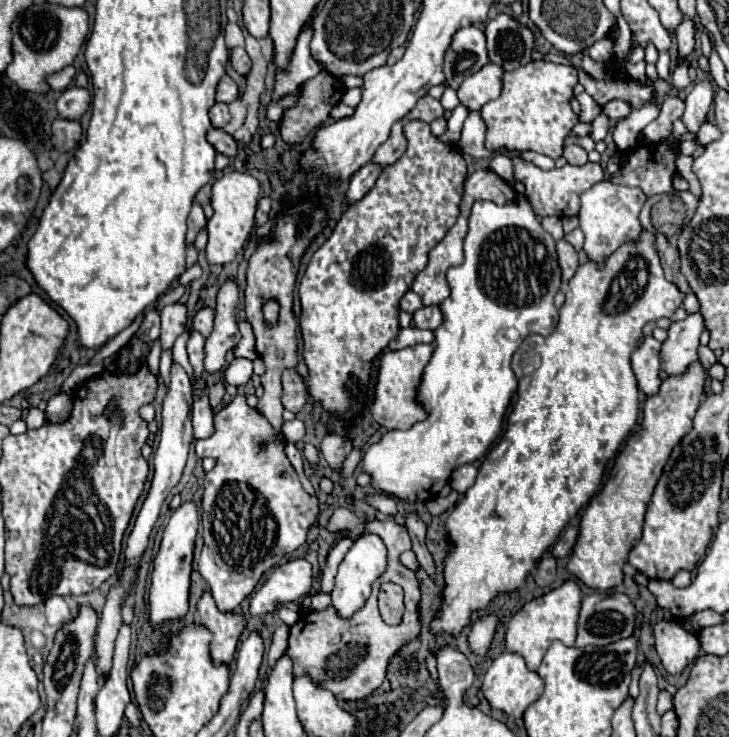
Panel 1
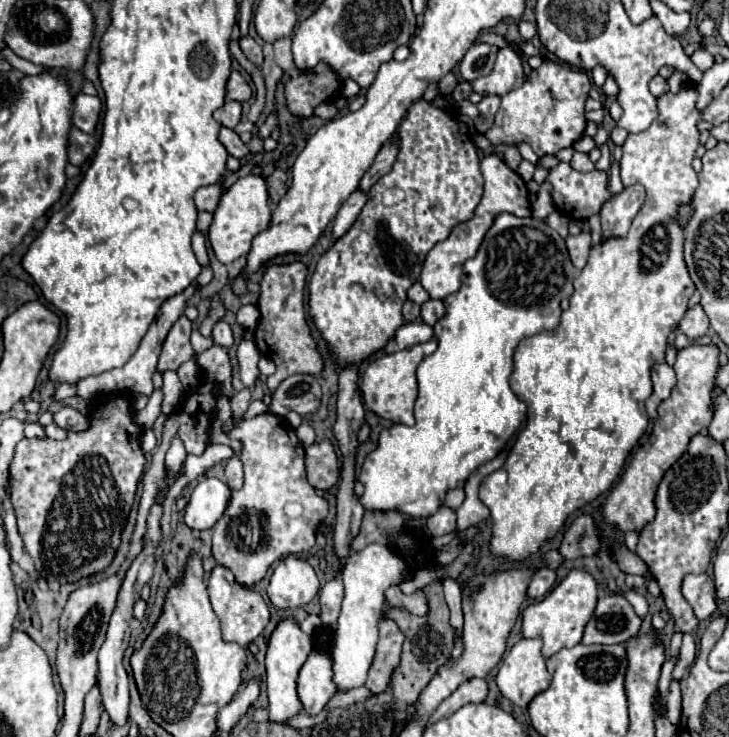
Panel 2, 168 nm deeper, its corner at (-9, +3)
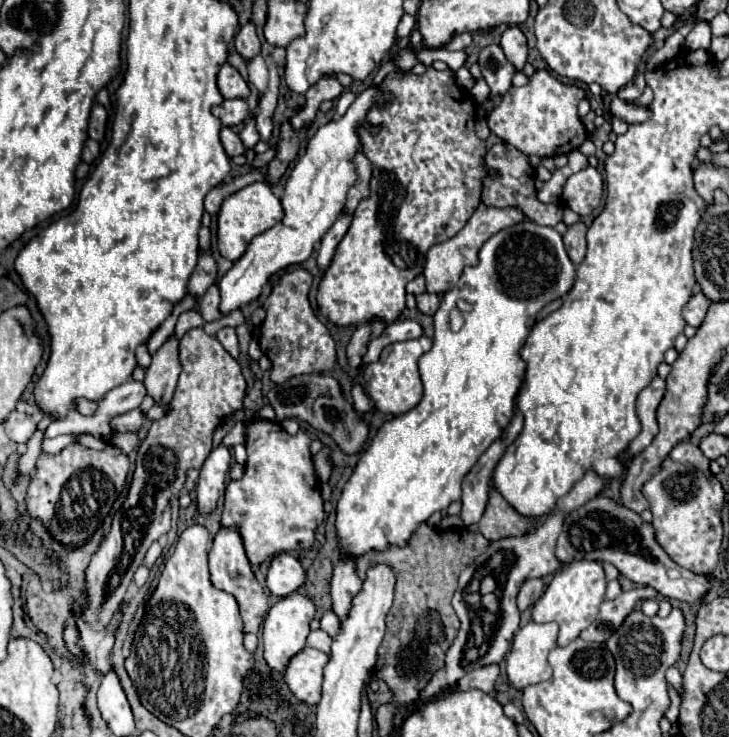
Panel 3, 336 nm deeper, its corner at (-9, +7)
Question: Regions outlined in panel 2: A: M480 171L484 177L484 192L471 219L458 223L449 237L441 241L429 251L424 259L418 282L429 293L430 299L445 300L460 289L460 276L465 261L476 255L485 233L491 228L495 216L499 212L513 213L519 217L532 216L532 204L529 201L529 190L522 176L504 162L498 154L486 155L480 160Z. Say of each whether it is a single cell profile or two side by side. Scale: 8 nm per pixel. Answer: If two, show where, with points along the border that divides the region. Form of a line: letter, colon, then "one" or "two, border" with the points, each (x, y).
A: one

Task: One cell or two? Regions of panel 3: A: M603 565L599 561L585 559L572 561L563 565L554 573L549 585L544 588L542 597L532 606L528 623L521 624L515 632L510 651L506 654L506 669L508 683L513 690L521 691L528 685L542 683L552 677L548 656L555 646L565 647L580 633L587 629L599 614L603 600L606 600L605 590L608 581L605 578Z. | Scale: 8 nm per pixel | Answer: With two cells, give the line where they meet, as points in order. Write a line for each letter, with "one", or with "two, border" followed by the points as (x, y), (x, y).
A: two, border (530, 619), (541, 623), (554, 621), (558, 625), (557, 645)

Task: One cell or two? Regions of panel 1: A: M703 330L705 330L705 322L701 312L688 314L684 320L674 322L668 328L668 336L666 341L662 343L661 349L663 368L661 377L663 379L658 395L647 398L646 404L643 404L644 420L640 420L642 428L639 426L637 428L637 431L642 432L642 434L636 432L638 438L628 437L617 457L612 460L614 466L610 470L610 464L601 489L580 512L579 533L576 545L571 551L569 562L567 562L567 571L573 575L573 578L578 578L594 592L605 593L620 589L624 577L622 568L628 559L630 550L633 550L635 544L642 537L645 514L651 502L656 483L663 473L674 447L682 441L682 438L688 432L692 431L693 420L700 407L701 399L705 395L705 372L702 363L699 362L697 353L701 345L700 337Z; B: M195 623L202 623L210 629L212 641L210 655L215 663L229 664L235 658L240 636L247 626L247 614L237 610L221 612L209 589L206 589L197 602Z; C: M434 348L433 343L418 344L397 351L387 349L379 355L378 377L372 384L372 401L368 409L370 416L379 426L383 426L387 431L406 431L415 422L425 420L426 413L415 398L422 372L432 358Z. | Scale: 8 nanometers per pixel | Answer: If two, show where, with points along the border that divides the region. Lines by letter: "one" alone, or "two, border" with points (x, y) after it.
A: two, border (698, 361), (693, 361), (681, 373), (667, 375), (663, 379)
B: one
C: one

